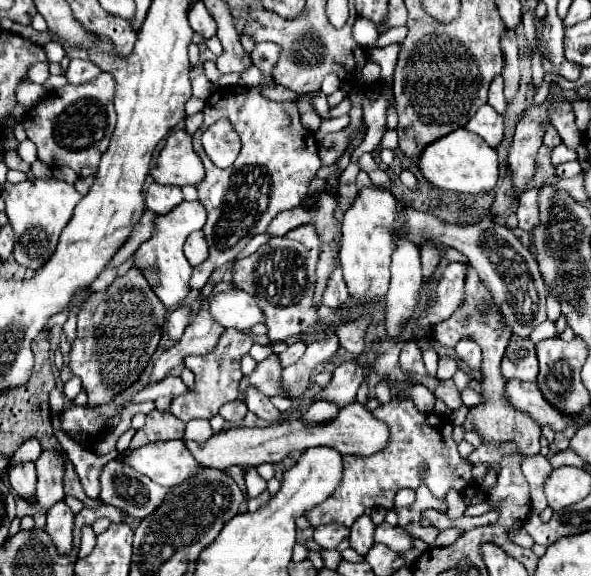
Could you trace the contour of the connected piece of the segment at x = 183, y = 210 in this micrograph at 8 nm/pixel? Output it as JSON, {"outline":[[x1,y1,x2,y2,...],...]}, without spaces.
{"outline":[[183,201,181,205,177,205,177,209,171,209,165,215,157,215,153,219,153,235,149,241,141,243,139,249,133,255,133,267,141,269,141,273,145,275,145,279,149,281,151,289,155,291,155,295,161,299,161,303,167,309,179,307,179,303,187,297,189,293,189,277,191,277,191,265,183,255,183,243,187,239,189,233,203,229,207,219,205,207,199,205,199,201,189,203]]}

